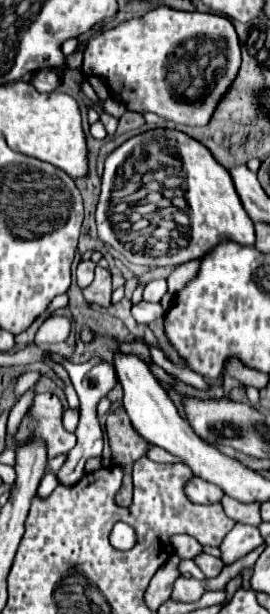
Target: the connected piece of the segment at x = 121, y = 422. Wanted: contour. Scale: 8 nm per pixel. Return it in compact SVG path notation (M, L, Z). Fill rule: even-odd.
M118 407L118 411L110 413L106 419L106 433L112 449L112 463L124 469L124 479L122 479L122 489L118 491L118 505L128 507L132 501L132 489L130 489L130 469L132 463L140 457L144 457L150 449L148 441L142 441L138 433L134 433L130 419L126 417L126 411Z

